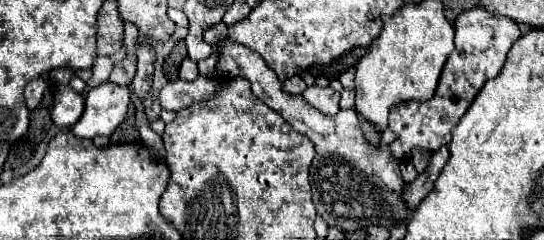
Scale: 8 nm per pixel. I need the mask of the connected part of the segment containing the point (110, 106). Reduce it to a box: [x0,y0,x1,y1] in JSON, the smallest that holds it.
[71,82,129,138]

